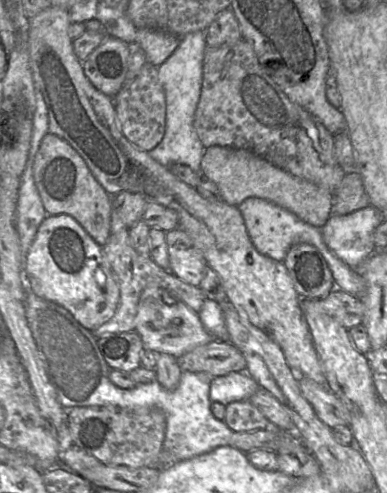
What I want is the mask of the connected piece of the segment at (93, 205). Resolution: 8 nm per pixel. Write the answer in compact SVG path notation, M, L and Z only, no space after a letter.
M47 133L34 159L33 175L49 215L70 215L100 246L107 244L111 233L113 196L95 179L84 159L67 141Z

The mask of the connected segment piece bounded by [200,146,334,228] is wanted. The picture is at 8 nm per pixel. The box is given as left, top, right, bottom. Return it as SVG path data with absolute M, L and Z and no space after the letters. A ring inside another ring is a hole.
M212 146L206 149L200 167L201 175L219 189L222 200L238 206L245 199L258 197L294 213L308 224L322 228L333 212L334 194L308 180L280 169L245 149Z

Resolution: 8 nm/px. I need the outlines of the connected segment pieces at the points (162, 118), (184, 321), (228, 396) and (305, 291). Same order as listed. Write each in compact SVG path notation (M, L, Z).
M146 64L114 98L119 127L138 149L149 152L163 139L166 129L166 98L159 80L158 67Z
M146 288L140 296L135 316L135 331L140 335L145 350L178 358L198 346L215 340L204 328L199 313L181 302L166 304L161 294L160 289Z
M232 372L212 379L209 398L211 402L226 406L232 402L249 400L259 389L259 384L246 372Z
M310 244L290 247L283 263L300 298L324 299L337 288L328 263Z

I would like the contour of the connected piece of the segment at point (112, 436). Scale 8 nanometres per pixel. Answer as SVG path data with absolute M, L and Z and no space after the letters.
M76 407L67 412L73 443L108 466L154 467L162 453L166 418L159 408Z

